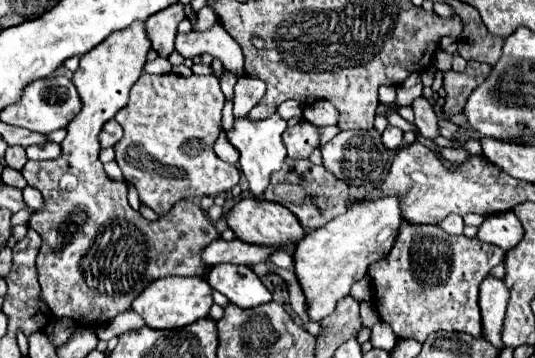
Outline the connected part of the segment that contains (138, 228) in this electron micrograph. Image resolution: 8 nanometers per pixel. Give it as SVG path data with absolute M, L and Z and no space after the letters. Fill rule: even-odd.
M136 20L132 28L124 28L120 32L114 32L108 36L108 40L100 42L92 52L86 52L80 56L80 66L74 72L72 82L78 88L78 94L82 98L82 110L78 116L68 124L68 136L62 142L62 156L56 160L28 160L22 176L26 178L28 186L34 186L44 196L44 210L36 212L28 226L34 228L42 236L42 248L38 254L38 280L42 286L42 300L50 306L52 314L62 318L72 318L78 324L106 324L116 314L130 308L132 300L156 278L164 276L202 276L206 266L202 264L200 250L210 244L214 238L218 238L216 228L206 218L202 208L198 208L190 200L180 200L172 206L172 210L158 220L150 222L140 212L136 212L126 198L126 186L124 182L110 180L102 168L102 162L98 160L100 142L98 134L102 126L114 118L114 114L128 104L128 94L132 84L140 78L146 54L150 52L152 42L148 40L148 34L144 32L144 22ZM78 214L84 214L84 222L76 224L74 218Z

